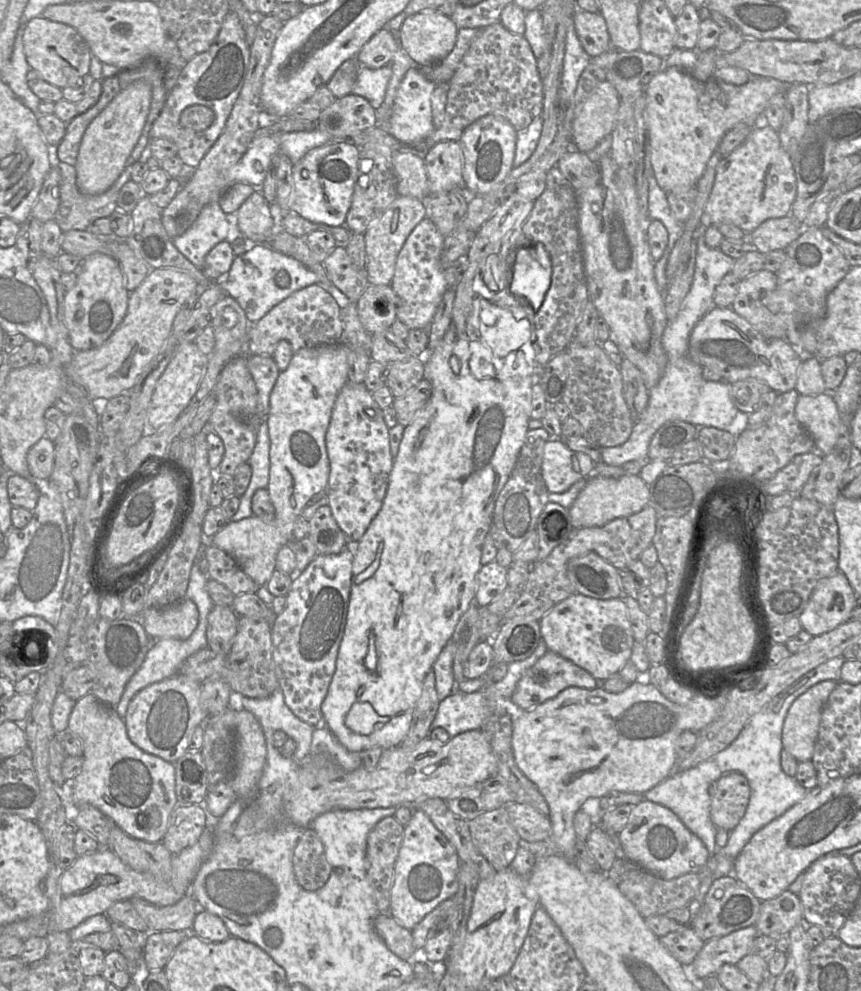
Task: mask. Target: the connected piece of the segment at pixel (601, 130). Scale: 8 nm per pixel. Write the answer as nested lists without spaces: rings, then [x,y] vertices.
[[[608,81],[600,83],[593,93],[575,108],[572,123],[572,141],[583,153],[593,150],[607,135],[611,135],[617,120],[620,96],[615,87]]]

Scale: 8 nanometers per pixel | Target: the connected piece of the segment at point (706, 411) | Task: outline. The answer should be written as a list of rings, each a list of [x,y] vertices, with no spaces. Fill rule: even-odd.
[[[699,224],[693,233],[693,238],[697,240],[693,281],[688,294],[681,303],[676,318],[667,322],[662,335],[662,345],[668,359],[664,374],[659,382],[649,390],[648,406],[636,419],[628,440],[619,446],[601,447],[602,461],[608,465],[622,466],[629,461],[648,459],[648,450],[652,437],[663,424],[669,421],[684,421],[695,425],[698,429],[701,427],[715,427],[727,431],[727,427],[729,427],[739,411],[729,397],[730,383],[705,380],[702,375],[702,367],[696,364],[689,356],[690,334],[699,320],[712,308],[716,307],[713,300],[714,290],[722,278],[731,272],[735,262],[733,258],[724,254],[719,248],[715,249],[707,246],[705,243],[706,229],[706,226]]]

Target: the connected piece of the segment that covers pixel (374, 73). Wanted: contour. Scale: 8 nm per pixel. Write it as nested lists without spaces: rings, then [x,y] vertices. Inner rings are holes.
[[[390,65],[377,69],[360,66],[356,83],[351,93],[365,98],[374,109],[377,109],[384,101],[391,76]]]

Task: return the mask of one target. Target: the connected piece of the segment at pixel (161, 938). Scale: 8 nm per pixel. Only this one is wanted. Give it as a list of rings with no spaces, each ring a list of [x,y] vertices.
[[[190,931],[148,932],[143,960],[149,972],[163,969],[176,947],[191,933]]]

